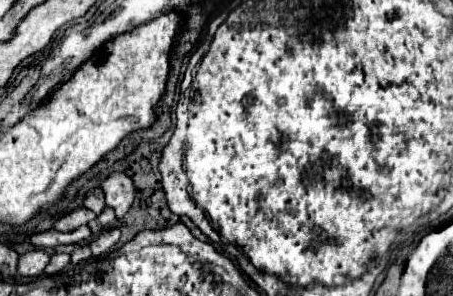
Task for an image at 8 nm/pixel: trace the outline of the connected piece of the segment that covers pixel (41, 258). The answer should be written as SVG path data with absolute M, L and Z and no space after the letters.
M31 251L19 259L19 273L25 277L41 275L49 265L49 255L45 251Z

